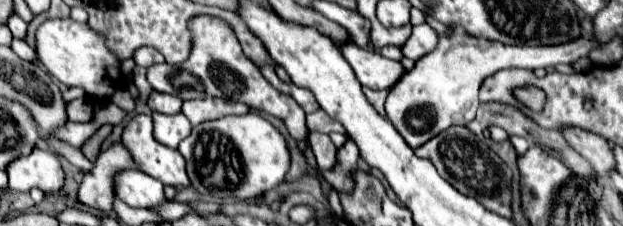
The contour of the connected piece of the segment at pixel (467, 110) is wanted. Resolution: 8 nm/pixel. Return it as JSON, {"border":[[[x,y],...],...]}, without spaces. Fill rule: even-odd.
{"border":[[[452,25],[452,33],[440,35],[438,45],[426,57],[420,57],[410,73],[404,73],[398,83],[390,89],[386,99],[388,121],[404,137],[404,141],[416,149],[436,137],[452,125],[466,125],[474,119],[478,109],[478,89],[482,81],[502,69],[536,69],[536,67],[554,67],[558,63],[574,63],[580,57],[586,57],[594,49],[594,41],[580,37],[568,45],[552,47],[516,47],[504,45],[500,41],[478,39],[468,35],[462,27]]]}

